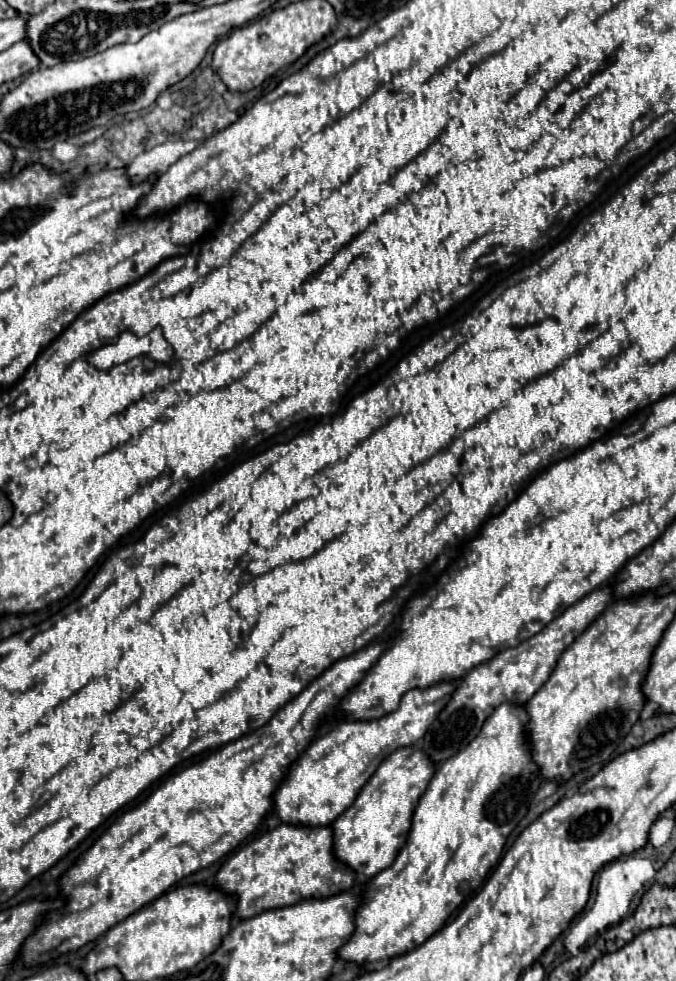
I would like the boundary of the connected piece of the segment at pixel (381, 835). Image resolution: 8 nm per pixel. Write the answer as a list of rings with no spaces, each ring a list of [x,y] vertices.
[[[407,746],[387,756],[377,772],[367,780],[355,802],[331,824],[335,858],[347,864],[359,878],[373,878],[391,866],[405,844],[413,810],[431,776],[433,764],[421,750]]]

